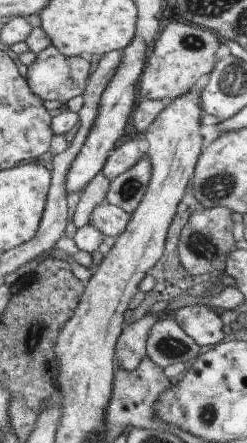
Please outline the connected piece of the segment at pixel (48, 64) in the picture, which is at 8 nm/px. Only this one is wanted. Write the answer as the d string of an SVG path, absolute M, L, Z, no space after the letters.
M50 44L26 66L25 80L41 100L65 103L69 98L82 94L92 67L88 58L63 56Z

